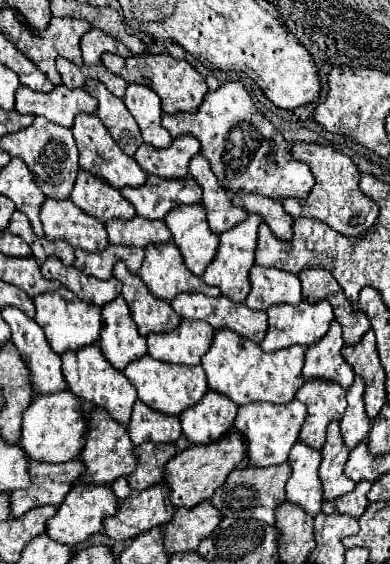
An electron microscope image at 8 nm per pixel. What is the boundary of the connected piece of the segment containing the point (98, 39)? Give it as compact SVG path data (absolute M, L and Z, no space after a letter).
M91 28L83 38L81 38L81 52L83 52L83 60L87 66L93 66L93 64L99 64L101 62L101 54L105 52L113 52L117 56L131 56L129 50L113 40L111 36L105 36L105 32L101 32L99 28Z

